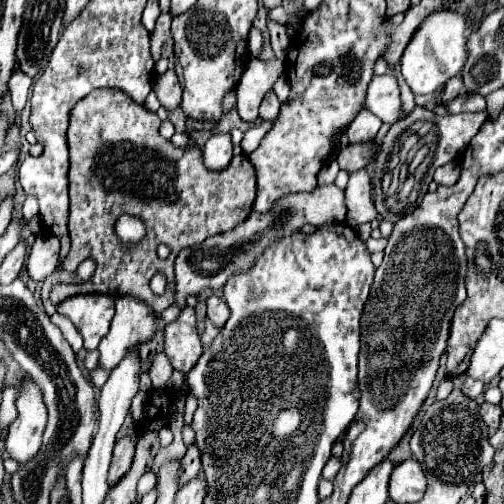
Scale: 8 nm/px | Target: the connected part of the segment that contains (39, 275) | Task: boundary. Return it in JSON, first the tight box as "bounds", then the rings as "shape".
{"bounds":[27,234,59,280],"shape":[[[39,234],[31,246],[27,272],[33,280],[45,280],[59,264],[59,240],[51,234]]]}

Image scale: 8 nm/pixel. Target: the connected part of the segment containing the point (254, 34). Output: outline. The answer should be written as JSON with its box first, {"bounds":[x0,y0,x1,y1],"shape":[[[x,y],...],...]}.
{"bounds":[249,28,263,58],"shape":[[[251,28],[251,32],[249,32],[249,56],[259,58],[261,50],[263,50],[263,34],[259,28]]]}

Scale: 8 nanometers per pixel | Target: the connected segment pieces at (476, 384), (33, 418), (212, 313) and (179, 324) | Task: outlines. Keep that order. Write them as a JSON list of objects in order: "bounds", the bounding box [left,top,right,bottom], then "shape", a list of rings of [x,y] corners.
[{"bounds":[463,378,485,398],"shape":[[[467,378],[467,382],[463,384],[463,394],[467,396],[467,398],[477,398],[479,394],[483,394],[483,390],[485,390],[485,384],[481,382],[481,380],[475,380],[475,378]]]},{"bounds":[7,376,47,464],"shape":[[[25,376],[21,382],[17,410],[19,416],[11,424],[7,436],[7,452],[19,464],[25,464],[39,450],[41,434],[47,424],[47,408],[43,402],[43,392],[31,376]]]},{"bounds":[207,296,229,328],"shape":[[[209,296],[207,298],[207,318],[217,326],[217,328],[221,328],[225,322],[227,322],[227,316],[229,316],[229,308],[227,308],[227,304],[225,304],[225,300],[223,298],[219,298],[219,296]]]},{"bounds":[165,306,203,372],"shape":[[[185,306],[179,318],[165,326],[165,354],[175,370],[189,372],[203,354],[201,338],[195,330],[195,310]]]}]

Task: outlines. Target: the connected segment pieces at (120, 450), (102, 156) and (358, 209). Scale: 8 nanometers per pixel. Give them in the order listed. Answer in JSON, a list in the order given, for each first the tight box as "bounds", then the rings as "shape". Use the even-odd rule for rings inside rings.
[{"bounds":[109,436,135,484],"shape":[[[123,436],[115,442],[113,460],[111,460],[111,468],[109,468],[109,484],[115,484],[115,480],[119,480],[119,476],[123,476],[123,472],[127,472],[127,468],[131,466],[131,460],[133,460],[133,450],[135,450],[133,436]]]},{"bounds":[49,88,255,314],"shape":[[[95,88],[89,92],[83,100],[79,100],[71,114],[69,114],[69,128],[67,128],[67,146],[69,146],[69,236],[71,236],[71,250],[65,256],[61,268],[65,272],[73,272],[77,264],[85,258],[93,258],[97,262],[97,270],[91,280],[69,286],[69,284],[55,284],[49,292],[51,304],[61,304],[61,300],[77,294],[107,294],[107,296],[133,296],[139,302],[147,304],[155,310],[155,314],[161,314],[165,308],[171,306],[171,288],[173,288],[173,262],[179,250],[187,246],[195,246],[203,242],[207,236],[227,232],[241,224],[255,202],[255,170],[249,164],[249,158],[245,154],[235,154],[229,168],[213,174],[207,172],[203,166],[201,150],[193,144],[187,144],[185,148],[173,146],[169,140],[165,140],[159,134],[161,120],[155,112],[149,112],[143,104],[137,104],[129,94],[115,90],[115,88]],[[179,168],[179,184],[171,184],[171,172],[177,172]],[[119,214],[131,214],[139,216],[145,222],[147,234],[143,238],[143,244],[135,244],[129,250],[119,250],[117,242],[113,242],[113,220]],[[167,244],[171,254],[165,260],[159,260],[157,246]],[[155,274],[167,276],[167,288],[165,294],[157,296],[149,288],[149,280]]]},{"bounds":[345,170,377,228],"shape":[[[365,170],[349,174],[349,182],[345,188],[345,204],[347,204],[347,224],[357,228],[363,222],[371,222],[377,216],[377,210],[369,198],[369,176]]]}]

